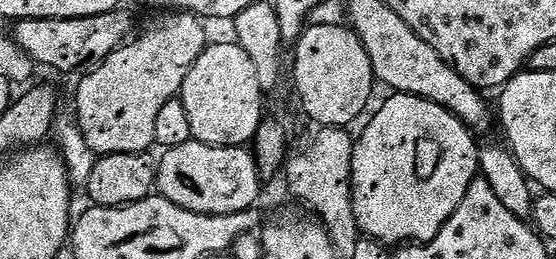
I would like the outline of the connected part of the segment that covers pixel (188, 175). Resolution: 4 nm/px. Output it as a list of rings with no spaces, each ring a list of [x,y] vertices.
[[[192,139],[184,146],[165,149],[157,161],[157,195],[184,210],[205,216],[227,216],[248,212],[255,207],[262,192],[263,177],[253,151],[245,147],[217,148]]]

